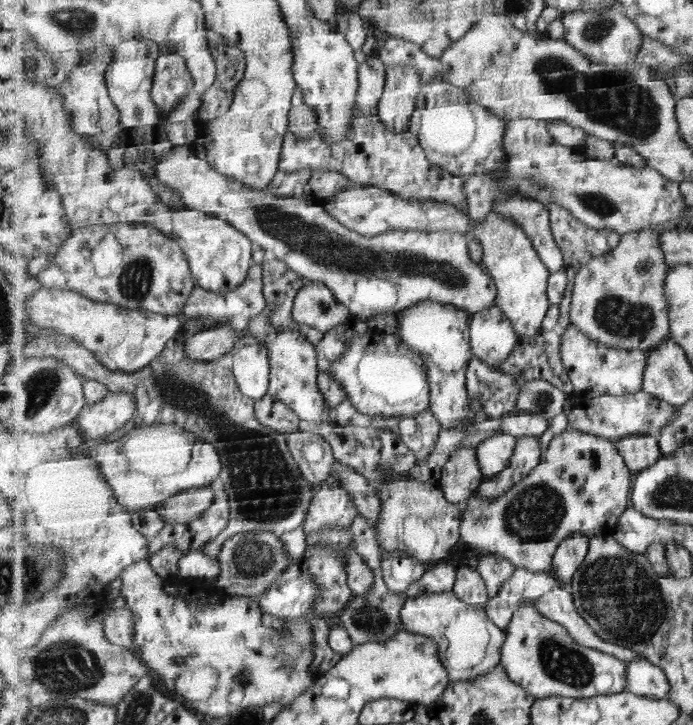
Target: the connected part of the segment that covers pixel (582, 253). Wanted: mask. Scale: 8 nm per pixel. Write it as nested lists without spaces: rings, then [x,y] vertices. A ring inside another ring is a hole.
[[[551,203],[550,220],[554,236],[556,237],[557,245],[560,246],[564,253],[565,270],[567,273],[567,290],[563,302],[561,302],[561,320],[559,320],[558,331],[562,334],[567,330],[567,327],[572,324],[570,318],[570,310],[572,306],[572,294],[574,291],[574,284],[576,276],[581,272],[584,266],[587,266],[594,259],[610,254],[613,248],[616,248],[622,240],[622,234],[609,229],[596,229],[585,224],[583,221],[577,219],[567,207],[557,203]]]

